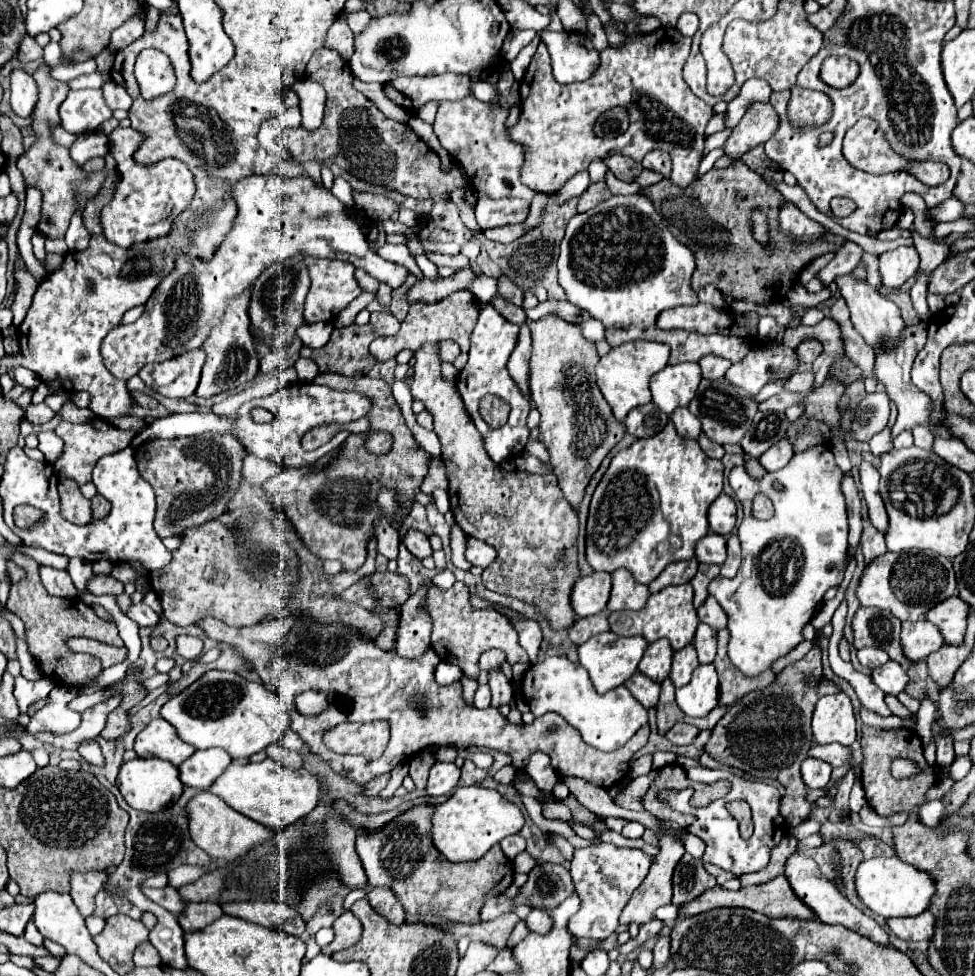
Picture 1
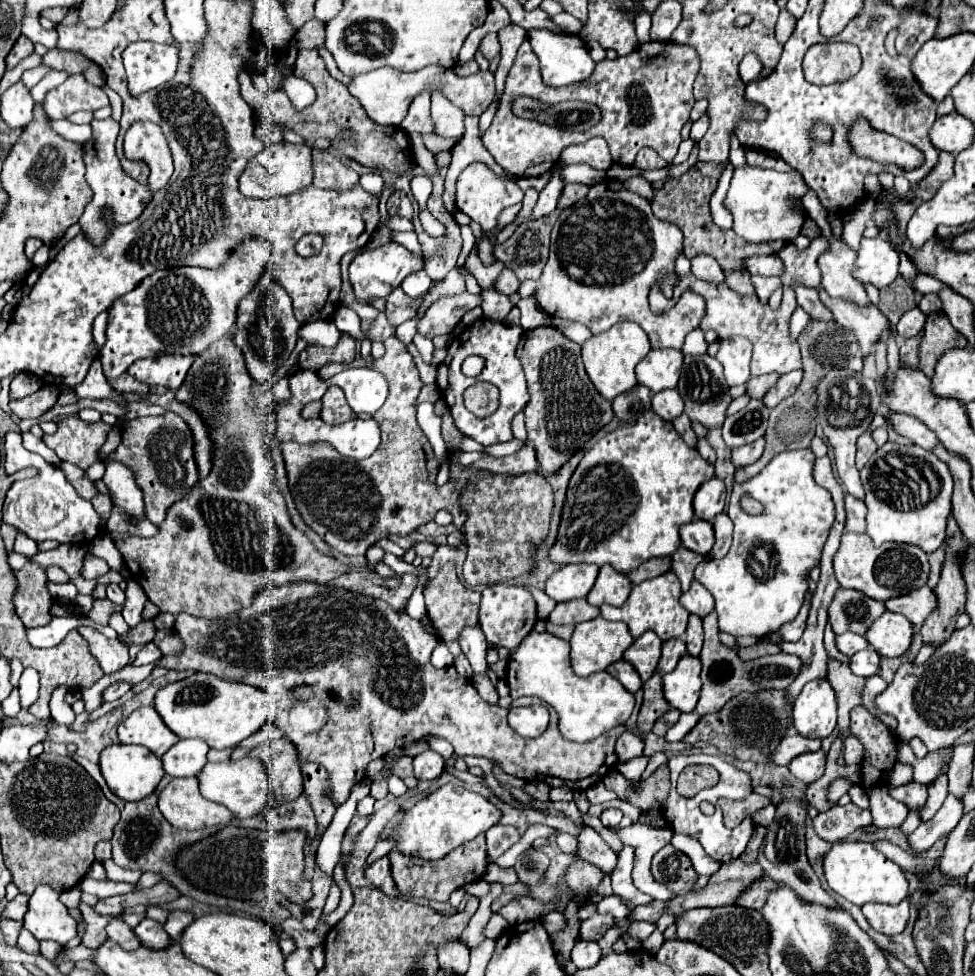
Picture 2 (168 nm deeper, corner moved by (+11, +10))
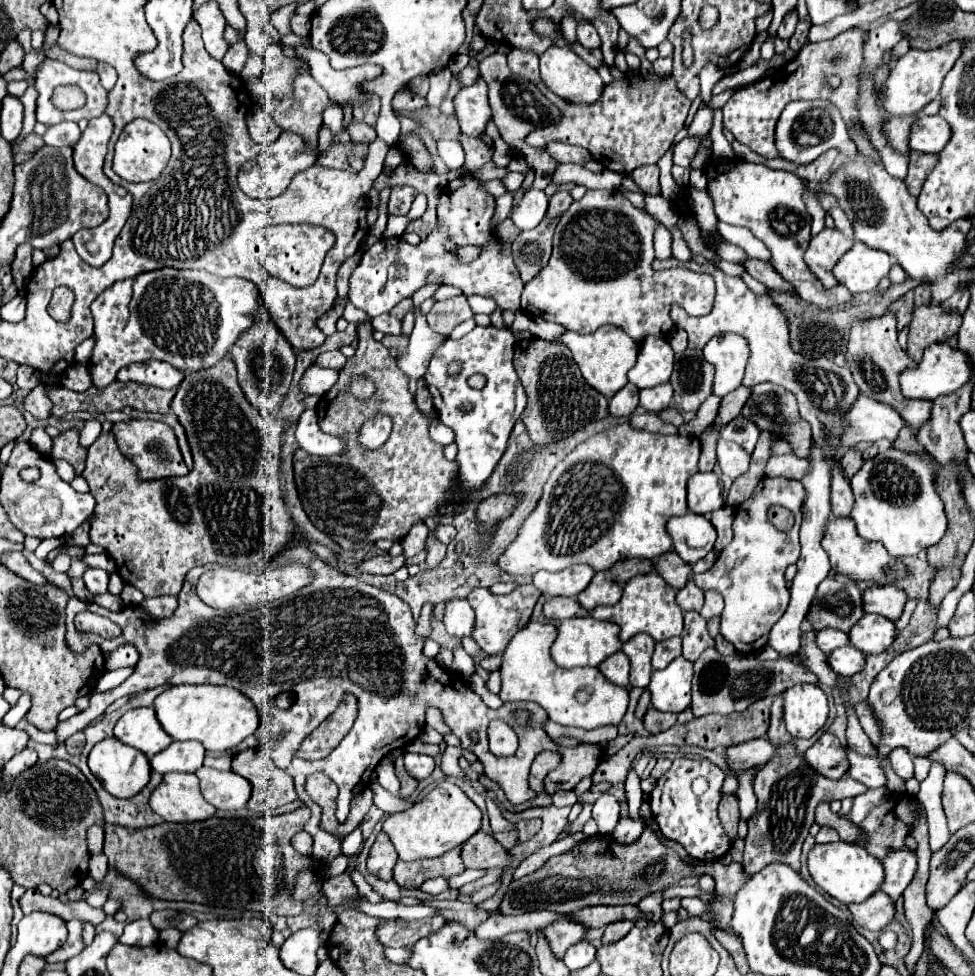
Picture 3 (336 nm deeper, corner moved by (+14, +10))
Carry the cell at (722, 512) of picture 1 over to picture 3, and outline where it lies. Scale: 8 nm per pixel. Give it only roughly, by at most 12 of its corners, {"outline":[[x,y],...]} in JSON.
{"outline":[[716,473],[688,479],[688,509],[710,515],[722,505]]}

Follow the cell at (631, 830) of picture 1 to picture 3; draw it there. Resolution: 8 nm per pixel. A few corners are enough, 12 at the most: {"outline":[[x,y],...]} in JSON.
{"outline":[[602,793],[592,809],[598,831],[612,833],[620,803]]}

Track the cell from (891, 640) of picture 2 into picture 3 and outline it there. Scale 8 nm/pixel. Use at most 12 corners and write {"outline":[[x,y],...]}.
{"outline":[[864,615],[850,631],[850,643],[866,655],[886,651],[894,623]]}

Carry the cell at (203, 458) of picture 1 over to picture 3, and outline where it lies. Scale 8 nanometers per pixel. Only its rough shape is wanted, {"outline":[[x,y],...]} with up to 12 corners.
{"outline":[[160,421],[112,425],[142,479],[188,473],[176,435]]}

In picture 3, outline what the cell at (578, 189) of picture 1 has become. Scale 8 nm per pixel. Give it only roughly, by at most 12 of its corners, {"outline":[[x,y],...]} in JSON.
{"outline":[[530,189],[512,207],[510,219],[520,231],[544,219],[548,197]]}

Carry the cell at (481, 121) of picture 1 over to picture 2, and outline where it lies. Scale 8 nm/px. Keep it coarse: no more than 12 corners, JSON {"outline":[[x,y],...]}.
{"outline":[[431,93],[433,133],[465,135],[465,113],[441,93]]}

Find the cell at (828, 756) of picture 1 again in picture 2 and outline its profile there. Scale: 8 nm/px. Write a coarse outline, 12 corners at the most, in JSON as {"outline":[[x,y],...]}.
{"outline":[[785,735],[779,743],[773,763],[789,761],[807,751],[819,751],[821,739]]}

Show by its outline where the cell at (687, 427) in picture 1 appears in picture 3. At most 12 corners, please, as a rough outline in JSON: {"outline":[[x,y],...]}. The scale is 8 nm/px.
{"outline":[[670,383],[640,391],[640,405],[652,413],[668,409]]}

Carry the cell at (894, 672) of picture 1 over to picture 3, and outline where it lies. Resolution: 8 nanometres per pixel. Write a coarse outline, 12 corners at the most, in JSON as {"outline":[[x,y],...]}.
{"outline":[[852,645],[828,653],[836,675],[852,677],[866,665],[866,655]]}

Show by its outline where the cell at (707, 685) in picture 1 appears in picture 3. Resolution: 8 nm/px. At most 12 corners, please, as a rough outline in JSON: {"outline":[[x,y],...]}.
{"outline":[[676,657],[654,671],[652,707],[680,713],[690,707],[692,663]]}

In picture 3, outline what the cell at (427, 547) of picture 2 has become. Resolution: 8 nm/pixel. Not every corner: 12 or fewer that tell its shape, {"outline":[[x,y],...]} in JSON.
{"outline":[[428,537],[426,565],[436,565],[446,557],[446,545]]}

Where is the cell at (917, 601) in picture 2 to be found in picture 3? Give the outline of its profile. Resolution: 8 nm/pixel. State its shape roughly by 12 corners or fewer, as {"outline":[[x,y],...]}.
{"outline":[[894,585],[862,589],[864,613],[890,621],[902,615],[906,595]]}

